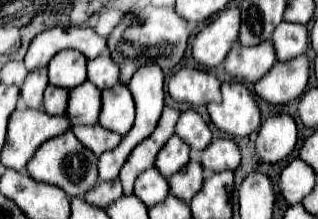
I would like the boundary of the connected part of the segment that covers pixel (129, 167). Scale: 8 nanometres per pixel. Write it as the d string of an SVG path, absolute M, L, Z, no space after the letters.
M165 106L163 108L163 116L155 128L155 132L145 138L133 152L131 152L131 158L127 158L119 178L123 182L123 194L131 194L133 192L133 182L135 178L147 170L147 166L153 166L155 164L155 156L157 152L163 148L163 144L173 136L173 130L171 130L171 108Z

